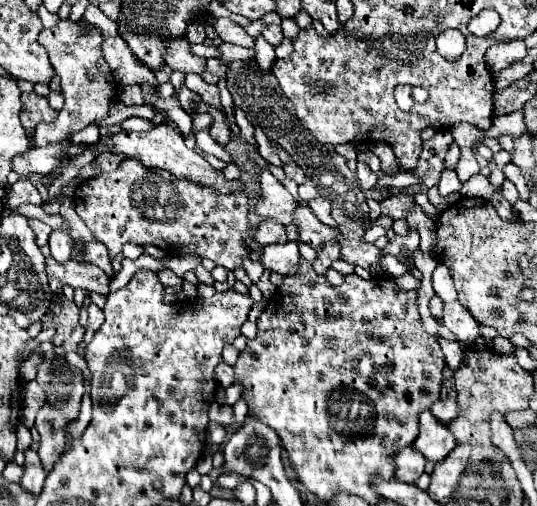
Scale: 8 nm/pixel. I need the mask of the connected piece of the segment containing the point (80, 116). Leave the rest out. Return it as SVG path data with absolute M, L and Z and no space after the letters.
M60 20L54 28L42 30L38 42L50 52L52 66L60 76L62 92L66 104L62 112L51 124L39 123L34 132L34 142L37 147L49 144L60 144L66 148L71 146L70 135L86 128L96 120L104 120L108 110L108 102L116 94L112 72L102 56L102 32L96 26L88 26L84 20Z

